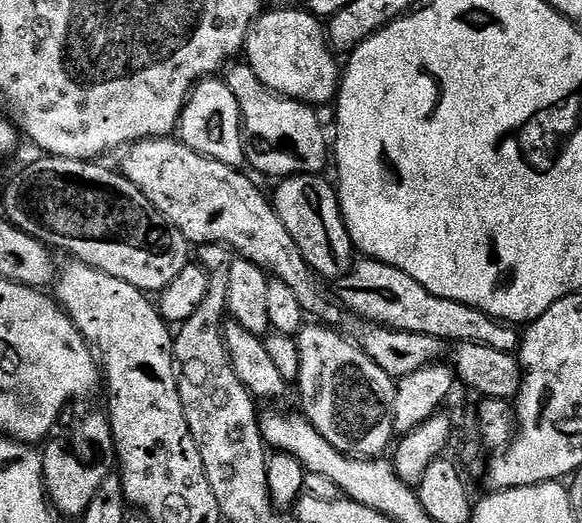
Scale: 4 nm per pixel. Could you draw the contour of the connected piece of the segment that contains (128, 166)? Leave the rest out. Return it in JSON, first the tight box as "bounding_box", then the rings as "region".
{"bounding_box":[119,137,443,377],"region":[[[146,137],[144,141],[133,142],[124,153],[125,158],[119,164],[120,172],[135,183],[147,199],[151,199],[151,203],[172,225],[177,226],[186,241],[194,246],[220,241],[228,245],[238,258],[257,264],[276,280],[287,283],[287,287],[295,291],[299,307],[303,307],[310,318],[340,331],[372,361],[379,363],[389,377],[406,377],[436,358],[433,356],[443,346],[442,338],[408,333],[406,329],[389,329],[374,321],[364,321],[349,312],[344,304],[336,305],[321,286],[324,285],[322,278],[310,269],[299,247],[295,247],[295,239],[291,239],[287,227],[283,227],[283,219],[279,219],[273,210],[270,198],[257,190],[256,183],[247,174],[238,172],[232,165],[191,151],[191,147],[181,140],[169,137]]]}

